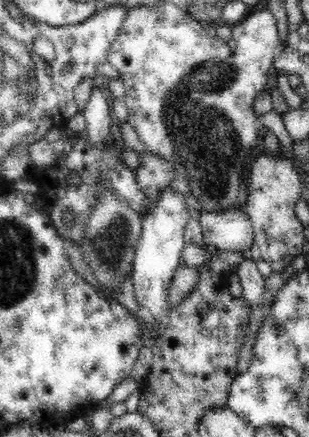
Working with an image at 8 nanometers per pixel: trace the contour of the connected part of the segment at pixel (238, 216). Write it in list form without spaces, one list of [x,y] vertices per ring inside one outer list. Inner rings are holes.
[[[229,208],[218,212],[202,212],[198,219],[203,230],[203,246],[211,244],[217,250],[245,252],[254,247],[254,229],[249,214],[242,208]]]

